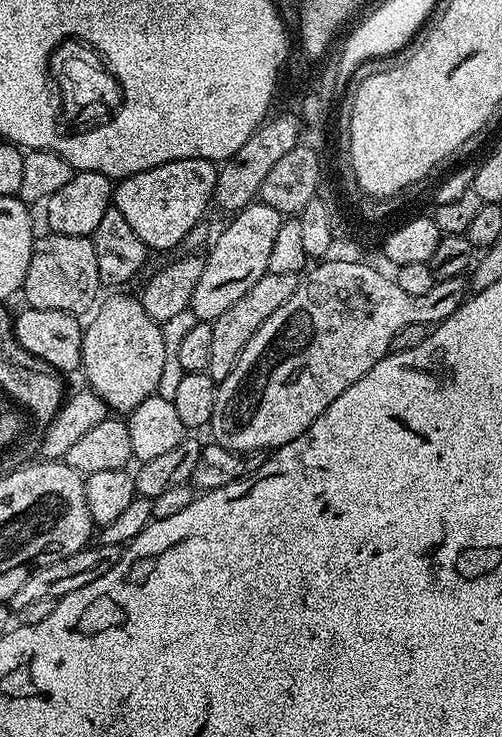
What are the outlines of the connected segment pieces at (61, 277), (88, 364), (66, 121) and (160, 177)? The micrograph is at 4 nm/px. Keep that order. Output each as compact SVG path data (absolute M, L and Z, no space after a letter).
M47 235L41 240L39 237L32 246L30 266L26 270L22 289L22 296L28 299L25 300L27 307L73 314L81 314L88 307L91 309L97 303L96 295L102 292L98 278L98 258L94 254L91 239L86 236Z
M124 294L109 295L112 297L95 309L96 317L86 324L80 368L88 379L87 387L113 413L127 414L156 392L162 378L162 366L166 366L168 355L158 321L146 314L142 302L135 295L120 295Z
M68 32L68 36L60 36L52 48L48 48L48 56L44 56L44 80L48 84L48 92L52 92L52 100L60 107L59 118L54 122L56 141L76 140L76 136L88 136L91 132L100 132L100 128L108 128L108 124L116 124L120 120L120 112L128 105L128 88L124 88L124 80L120 80L120 72L108 60L108 52L96 44L96 40L88 40L88 36L80 36L80 32Z
M186 158L124 176L114 188L114 207L122 210L126 223L149 250L183 245L190 230L201 223L208 204L213 203L218 168L213 161Z

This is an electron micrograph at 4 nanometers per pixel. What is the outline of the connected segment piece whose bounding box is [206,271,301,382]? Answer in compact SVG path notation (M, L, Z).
M268 271L265 276L258 278L258 282L254 282L254 286L250 286L250 290L246 290L246 294L242 294L242 298L238 298L238 302L234 302L234 306L230 306L230 310L226 310L226 314L211 321L214 335L210 345L210 362L206 369L210 378L217 382L227 378L230 370L234 370L242 350L246 350L246 342L254 338L262 322L266 322L266 318L270 318L278 306L286 306L286 302L290 302L300 282L301 277L297 274L274 274Z

